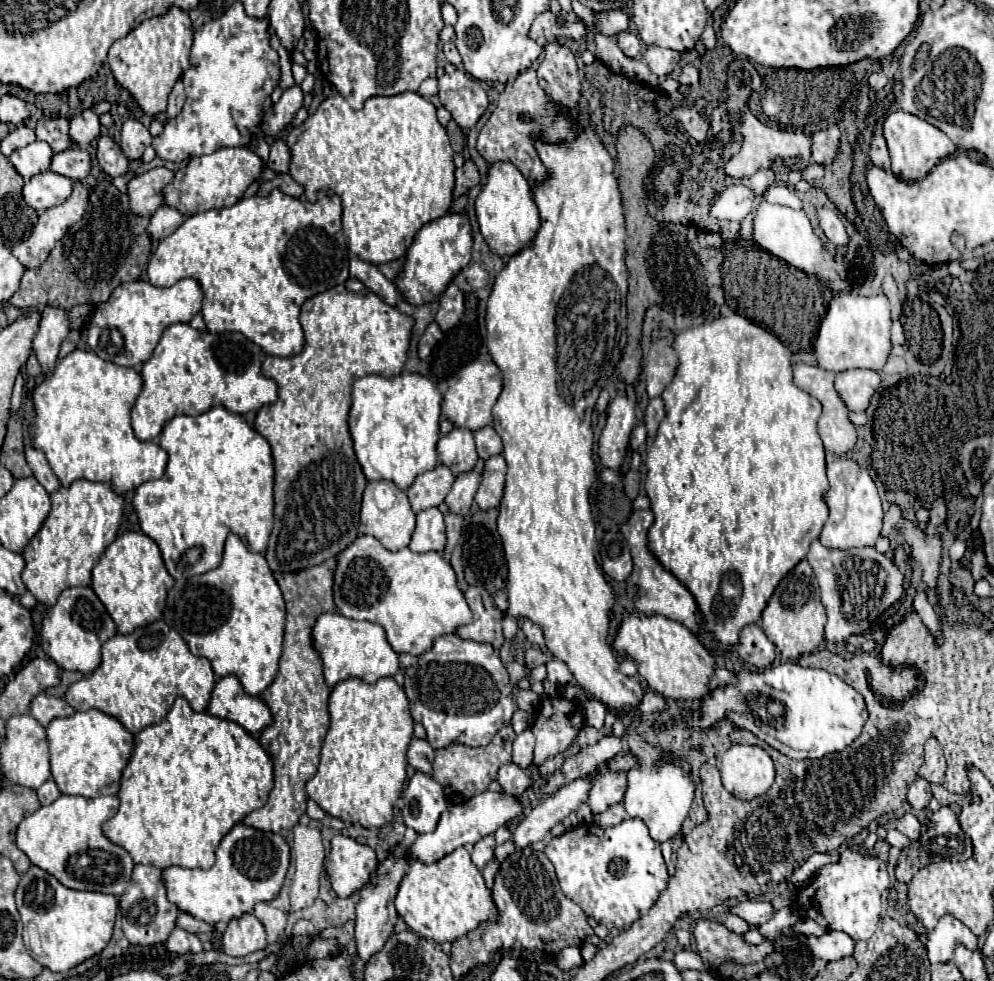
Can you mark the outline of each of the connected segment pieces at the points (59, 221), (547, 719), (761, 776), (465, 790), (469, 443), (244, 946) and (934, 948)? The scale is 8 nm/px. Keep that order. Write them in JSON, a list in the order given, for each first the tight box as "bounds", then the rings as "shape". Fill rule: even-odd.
[{"bounds":[13,182,89,270],"shape":[[[75,182],[71,196],[63,204],[39,214],[31,236],[19,246],[13,246],[13,256],[23,264],[25,270],[35,270],[47,260],[49,252],[55,248],[55,242],[65,236],[73,222],[81,220],[87,204],[89,190],[81,182]]]},{"bounds":[531,698,583,770],"shape":[[[543,698],[537,710],[531,732],[535,734],[533,770],[537,770],[547,758],[565,752],[583,728],[583,706],[575,700],[551,700]]]},{"bounds":[719,744,775,800],"shape":[[[733,744],[723,754],[719,772],[725,790],[741,800],[763,796],[775,780],[773,760],[759,746]]]},{"bounds":[433,726,515,802],"shape":[[[503,726],[495,738],[487,744],[487,746],[479,746],[479,748],[471,748],[465,744],[449,744],[447,748],[435,750],[435,760],[433,760],[433,778],[437,778],[437,782],[441,782],[445,796],[451,802],[461,802],[461,800],[469,800],[475,794],[481,794],[487,790],[487,786],[495,780],[497,776],[497,768],[505,762],[511,762],[511,744],[513,744],[515,732],[511,726]]]},{"bounds":[437,428,477,476],"shape":[[[453,428],[447,436],[437,442],[439,462],[445,464],[455,476],[471,472],[477,464],[477,452],[473,442],[473,432],[465,428]]]},{"bounds":[223,914,265,956],"shape":[[[253,914],[233,918],[223,934],[223,952],[229,956],[247,956],[265,946],[265,928]]]},{"bounds":[927,916,977,964],"shape":[[[943,916],[935,928],[927,930],[927,954],[931,964],[935,962],[947,962],[955,950],[955,946],[965,944],[967,948],[977,948],[977,936],[963,926],[957,918],[953,916]]]}]

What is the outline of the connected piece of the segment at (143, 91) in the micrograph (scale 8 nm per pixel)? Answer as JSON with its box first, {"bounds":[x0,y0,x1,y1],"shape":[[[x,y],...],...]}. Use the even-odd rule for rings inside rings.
{"bounds":[109,8,193,116],"shape":[[[169,8],[167,14],[149,18],[131,30],[125,38],[117,40],[109,50],[109,66],[115,80],[129,90],[141,110],[149,116],[163,112],[167,96],[175,82],[191,68],[189,56],[193,46],[193,28],[189,14],[181,8]]]}

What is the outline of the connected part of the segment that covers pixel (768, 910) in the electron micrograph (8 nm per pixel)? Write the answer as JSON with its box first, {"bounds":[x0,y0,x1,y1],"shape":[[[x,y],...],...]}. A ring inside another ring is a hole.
{"bounds":[729,902,773,924],"shape":[[[737,902],[729,908],[733,914],[743,918],[749,924],[765,924],[773,916],[773,906],[769,902]]]}

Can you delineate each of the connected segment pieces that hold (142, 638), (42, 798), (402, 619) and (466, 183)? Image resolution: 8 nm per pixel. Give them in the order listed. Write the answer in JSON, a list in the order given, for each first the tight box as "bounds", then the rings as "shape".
[{"bounds":[65,620,215,734],"shape":[[[157,620],[131,634],[115,634],[101,648],[101,664],[89,676],[71,684],[65,702],[75,710],[97,708],[117,718],[131,734],[141,732],[145,726],[161,722],[177,696],[185,698],[195,712],[205,712],[215,674],[207,658],[197,658],[189,652],[183,638]]]},{"bounds":[37,778,61,806],"shape":[[[49,778],[41,788],[37,788],[37,796],[39,796],[39,802],[41,802],[43,806],[47,806],[47,804],[55,802],[55,800],[61,796],[61,792],[59,792],[59,788],[55,786],[55,782]]]},{"bounds":[333,536,471,656],"shape":[[[373,536],[357,538],[349,548],[337,556],[337,568],[333,574],[333,600],[339,614],[353,620],[369,620],[381,624],[387,634],[391,648],[401,654],[421,656],[431,650],[433,640],[443,634],[455,632],[459,626],[471,622],[471,610],[463,598],[463,592],[457,588],[457,578],[449,562],[445,562],[437,552],[415,554],[409,548],[391,552],[381,546]]]},{"bounds":[453,160,479,198],"shape":[[[467,160],[463,164],[463,168],[455,170],[455,190],[453,190],[453,196],[459,198],[459,196],[467,194],[469,188],[473,188],[477,184],[479,184],[479,172],[477,172],[473,160]]]}]

